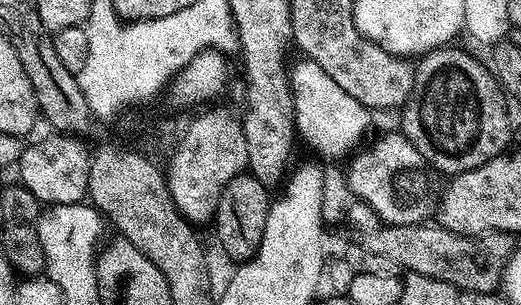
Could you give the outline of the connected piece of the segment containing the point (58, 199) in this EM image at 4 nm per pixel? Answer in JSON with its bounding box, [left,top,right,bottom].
[18,133,90,205]

